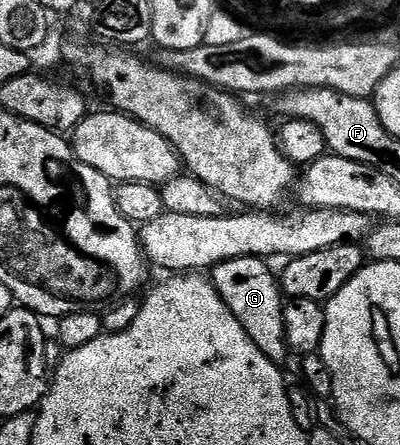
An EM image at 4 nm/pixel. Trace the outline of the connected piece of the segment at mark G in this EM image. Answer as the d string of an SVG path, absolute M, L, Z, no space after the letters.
M239 258L226 260L212 267L210 281L213 288L222 296L226 308L246 328L246 336L269 358L271 362L284 364L290 358L284 323L285 295L282 293L277 275L267 261L262 258Z

